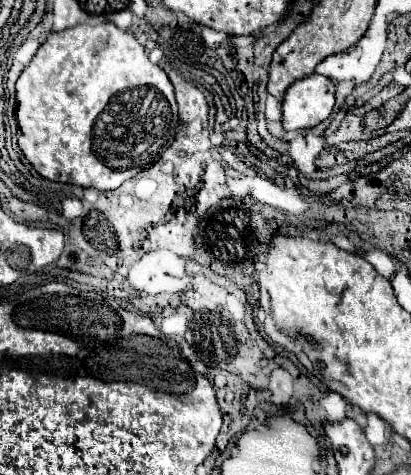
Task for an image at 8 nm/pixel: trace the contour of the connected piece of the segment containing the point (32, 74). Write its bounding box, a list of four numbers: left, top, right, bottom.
[17,22,177,190]

